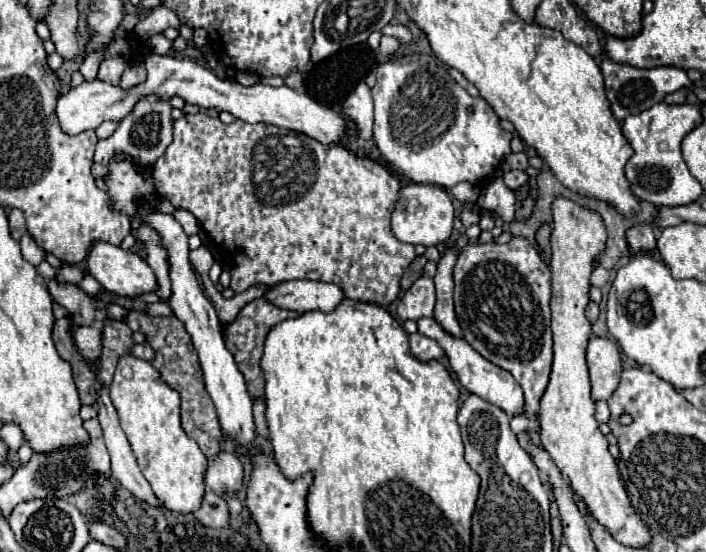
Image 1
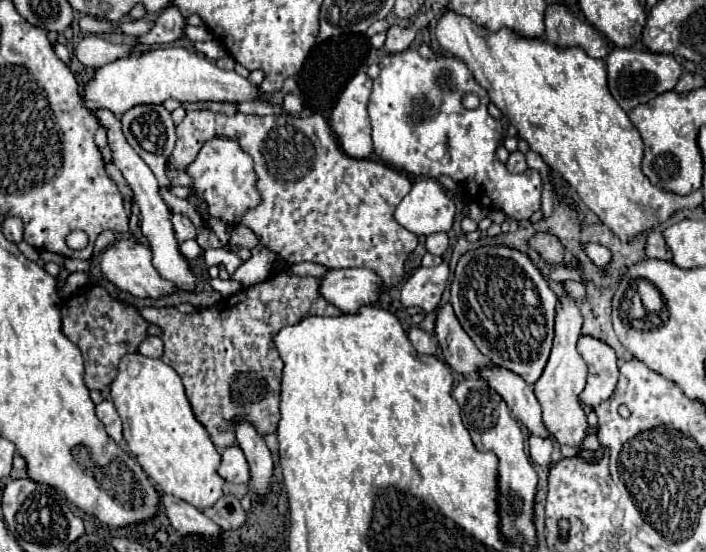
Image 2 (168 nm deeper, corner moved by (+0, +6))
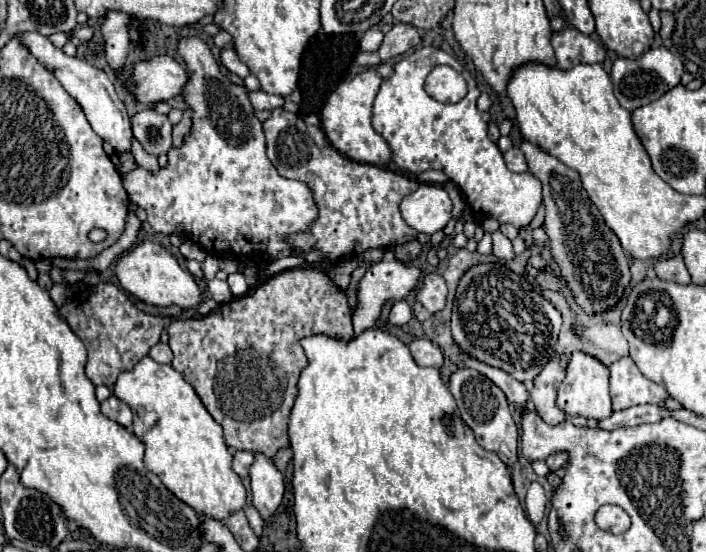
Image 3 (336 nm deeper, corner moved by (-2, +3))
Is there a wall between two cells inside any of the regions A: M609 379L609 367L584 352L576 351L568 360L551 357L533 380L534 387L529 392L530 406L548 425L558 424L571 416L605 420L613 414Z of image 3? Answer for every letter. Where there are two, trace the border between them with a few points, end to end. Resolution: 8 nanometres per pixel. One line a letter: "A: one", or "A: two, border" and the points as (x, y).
A: two, border (567, 360), (564, 365), (564, 376), (557, 388), (555, 404), (568, 417)

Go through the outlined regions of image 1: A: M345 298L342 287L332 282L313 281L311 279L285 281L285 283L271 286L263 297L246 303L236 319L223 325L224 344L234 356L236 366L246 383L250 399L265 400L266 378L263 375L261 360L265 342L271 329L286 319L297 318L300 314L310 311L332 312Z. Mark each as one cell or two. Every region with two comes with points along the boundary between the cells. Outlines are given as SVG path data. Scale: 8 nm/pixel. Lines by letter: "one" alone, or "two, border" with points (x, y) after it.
A: two, border (262, 297), (283, 309), (293, 309), (300, 313)

